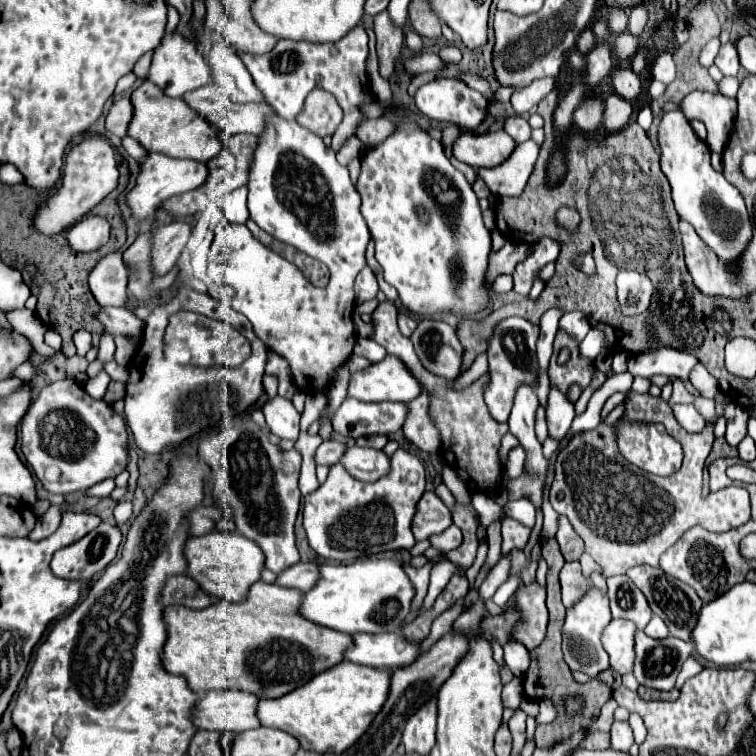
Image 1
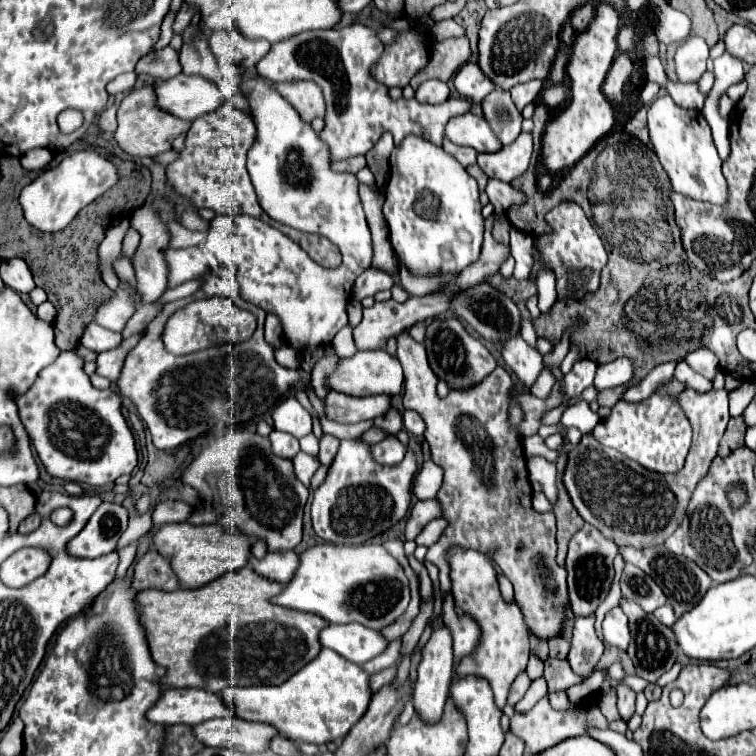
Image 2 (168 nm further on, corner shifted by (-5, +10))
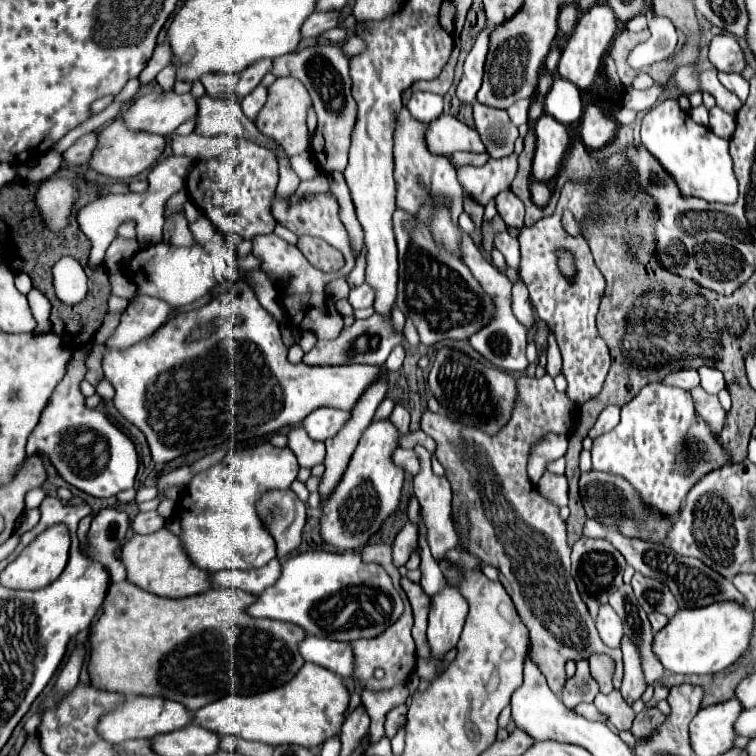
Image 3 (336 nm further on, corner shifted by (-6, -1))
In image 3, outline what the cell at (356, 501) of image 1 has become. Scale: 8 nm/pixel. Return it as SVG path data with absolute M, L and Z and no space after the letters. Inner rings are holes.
M390 419L372 421L364 431L340 487L332 493L332 501L322 503L320 531L322 539L336 549L360 549L370 535L374 535L384 519L392 515L400 503L400 489L404 483L404 471L394 465L392 455L398 449L400 431Z

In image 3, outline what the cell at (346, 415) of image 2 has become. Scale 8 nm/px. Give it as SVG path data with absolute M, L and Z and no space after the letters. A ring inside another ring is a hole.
M318 407L300 425L314 441L326 441L328 437L336 435L336 431L340 431L340 425L344 425L346 421L348 421L348 411Z

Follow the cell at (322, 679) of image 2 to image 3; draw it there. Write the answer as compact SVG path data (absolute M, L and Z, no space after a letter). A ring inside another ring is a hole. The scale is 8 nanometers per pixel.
M304 663L304 667L282 687L274 687L256 695L226 695L192 713L192 723L220 735L236 735L248 741L268 745L296 743L302 747L316 747L328 737L336 735L344 723L344 711L350 695L338 675Z

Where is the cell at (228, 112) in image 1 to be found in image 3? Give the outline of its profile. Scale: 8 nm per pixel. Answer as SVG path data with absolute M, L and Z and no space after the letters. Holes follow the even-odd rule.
M170 91L138 95L116 119L132 131L146 131L166 137L186 119L196 119L196 113L198 105L190 93L178 95Z

